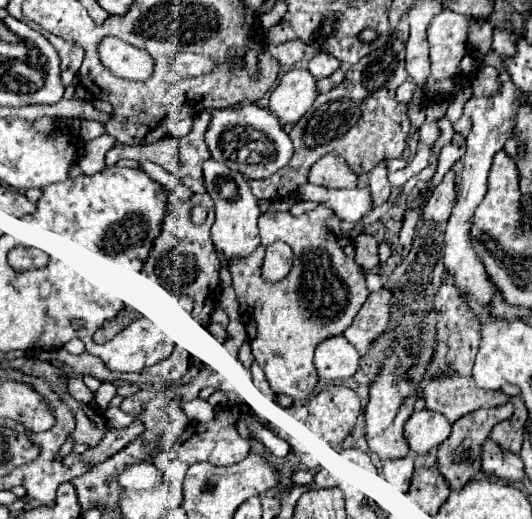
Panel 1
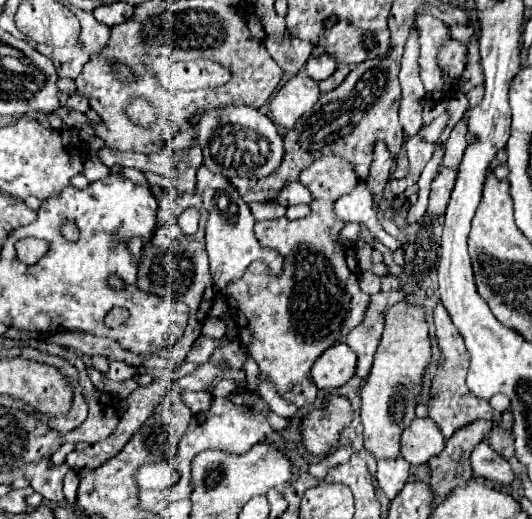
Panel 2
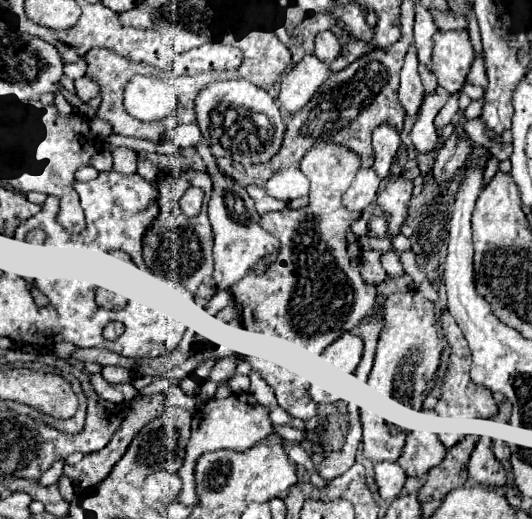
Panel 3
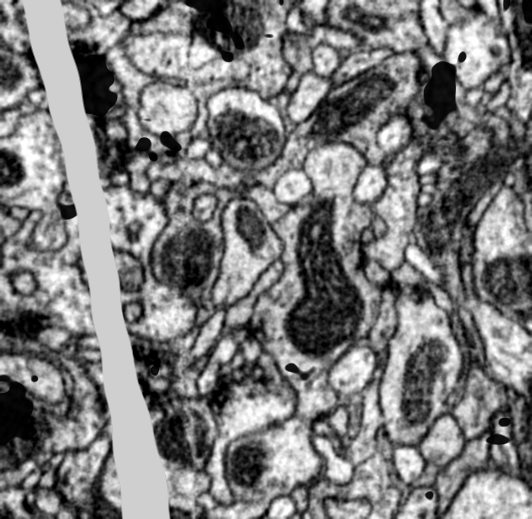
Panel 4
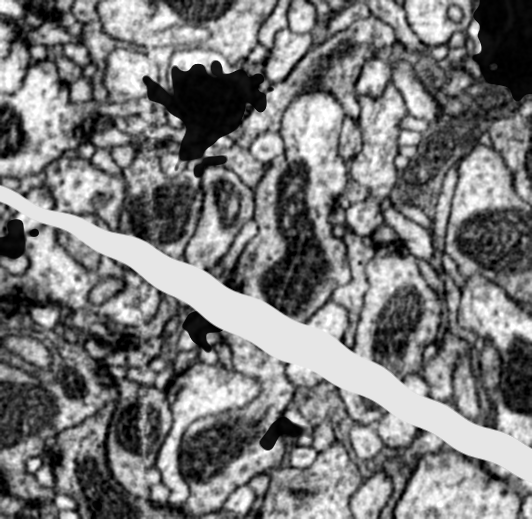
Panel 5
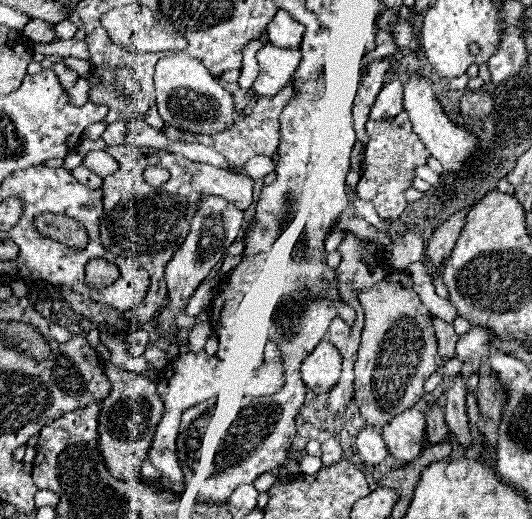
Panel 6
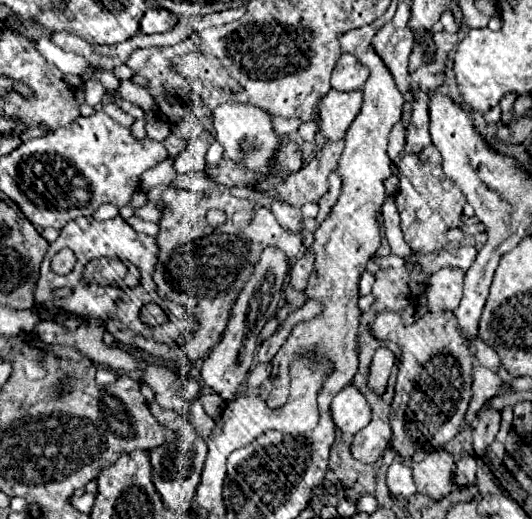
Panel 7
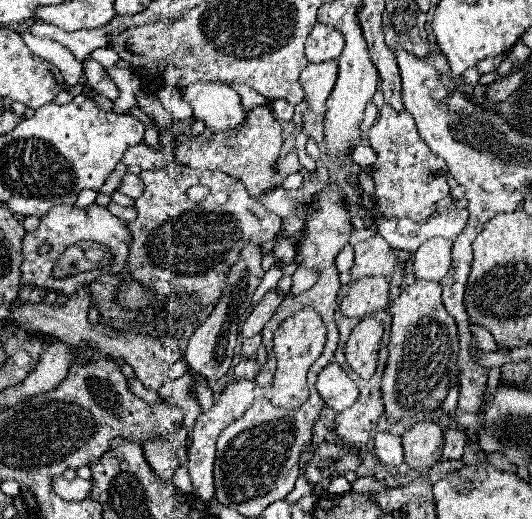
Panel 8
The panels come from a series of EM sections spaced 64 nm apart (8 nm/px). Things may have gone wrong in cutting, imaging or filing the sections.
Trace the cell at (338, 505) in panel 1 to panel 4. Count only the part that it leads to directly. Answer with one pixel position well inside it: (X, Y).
(344, 512)

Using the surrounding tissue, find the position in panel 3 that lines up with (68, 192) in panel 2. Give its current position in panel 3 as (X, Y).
(71, 182)

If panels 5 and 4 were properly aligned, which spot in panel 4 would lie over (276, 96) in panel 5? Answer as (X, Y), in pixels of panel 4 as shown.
(302, 135)

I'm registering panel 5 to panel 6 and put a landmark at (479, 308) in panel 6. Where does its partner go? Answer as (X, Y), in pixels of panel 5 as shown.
(483, 269)

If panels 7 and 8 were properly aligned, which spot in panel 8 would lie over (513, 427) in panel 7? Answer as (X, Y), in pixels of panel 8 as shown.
(500, 395)

